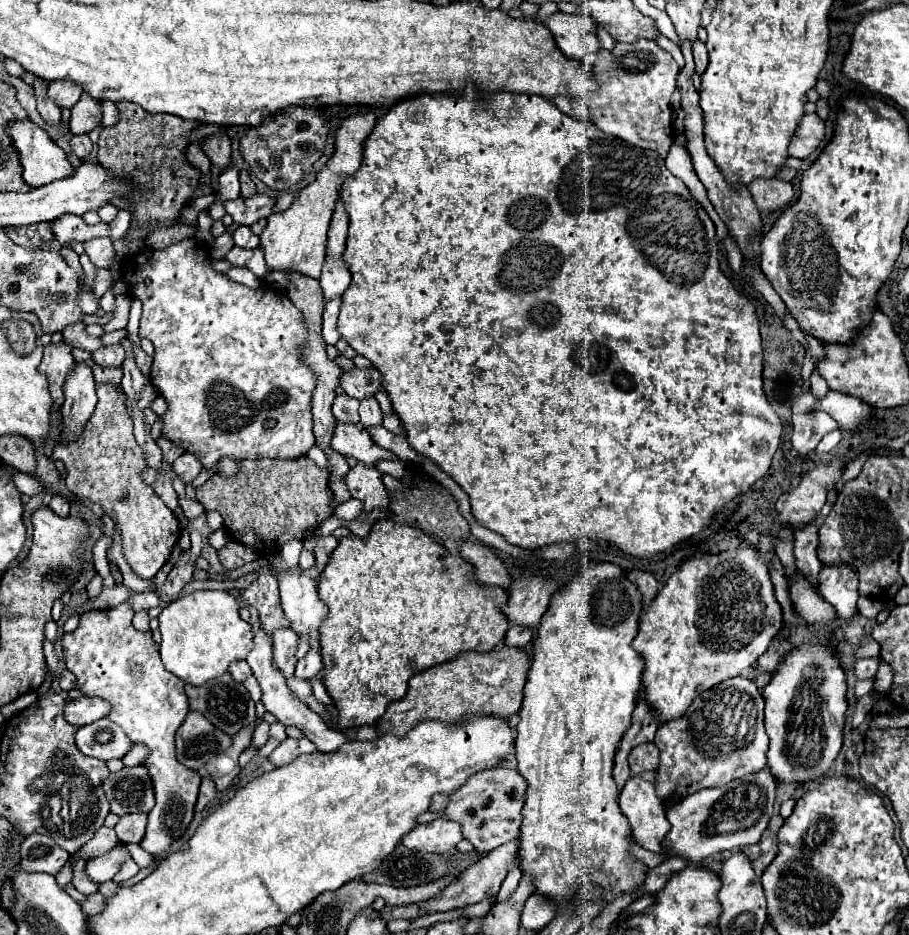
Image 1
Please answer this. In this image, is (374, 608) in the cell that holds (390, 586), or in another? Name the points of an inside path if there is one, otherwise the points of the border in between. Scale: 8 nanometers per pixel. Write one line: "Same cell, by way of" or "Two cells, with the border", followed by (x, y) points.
Same cell, by way of (380, 597)

